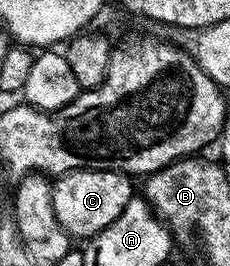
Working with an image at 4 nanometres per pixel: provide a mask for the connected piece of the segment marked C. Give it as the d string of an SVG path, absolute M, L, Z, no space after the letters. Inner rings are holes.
M71 170L52 182L52 204L58 224L73 240L87 240L101 234L122 216L122 208L134 197L133 179L120 170Z

